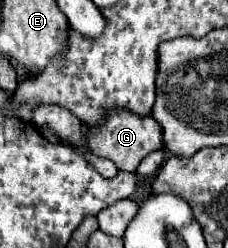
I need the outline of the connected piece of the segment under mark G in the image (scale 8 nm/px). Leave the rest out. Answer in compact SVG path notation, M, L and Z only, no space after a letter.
M128 111L110 113L100 129L88 127L86 137L88 137L88 147L92 149L94 155L114 161L114 165L122 171L136 171L138 163L146 155L150 155L156 149L162 149L162 145L164 145L162 143L162 129L152 117L140 117L140 115L128 113Z

